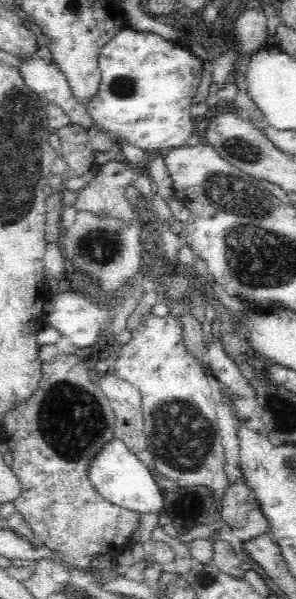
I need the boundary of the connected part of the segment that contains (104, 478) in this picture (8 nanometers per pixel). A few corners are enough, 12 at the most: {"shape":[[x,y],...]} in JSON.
{"shape":[[114,438],[88,466],[108,502],[162,512],[150,469]]}

